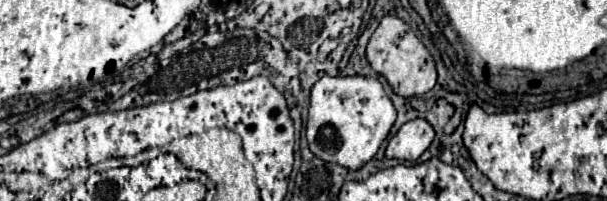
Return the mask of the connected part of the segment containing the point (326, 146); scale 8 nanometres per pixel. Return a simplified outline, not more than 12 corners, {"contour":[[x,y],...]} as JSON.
{"contour":[[321,77],[309,149],[361,169],[397,111],[375,77]]}

